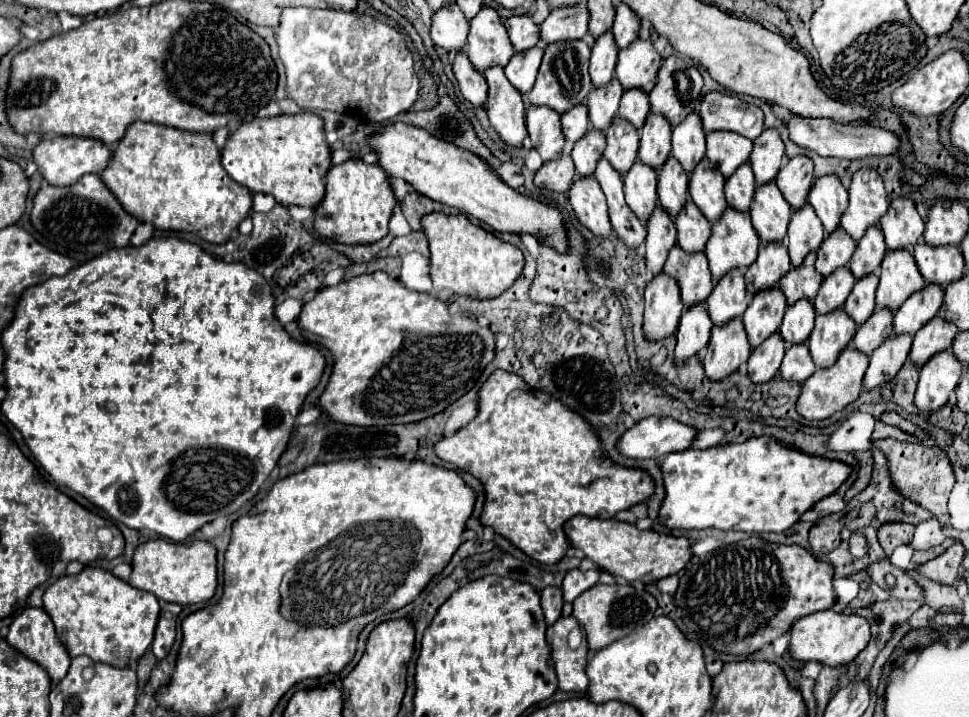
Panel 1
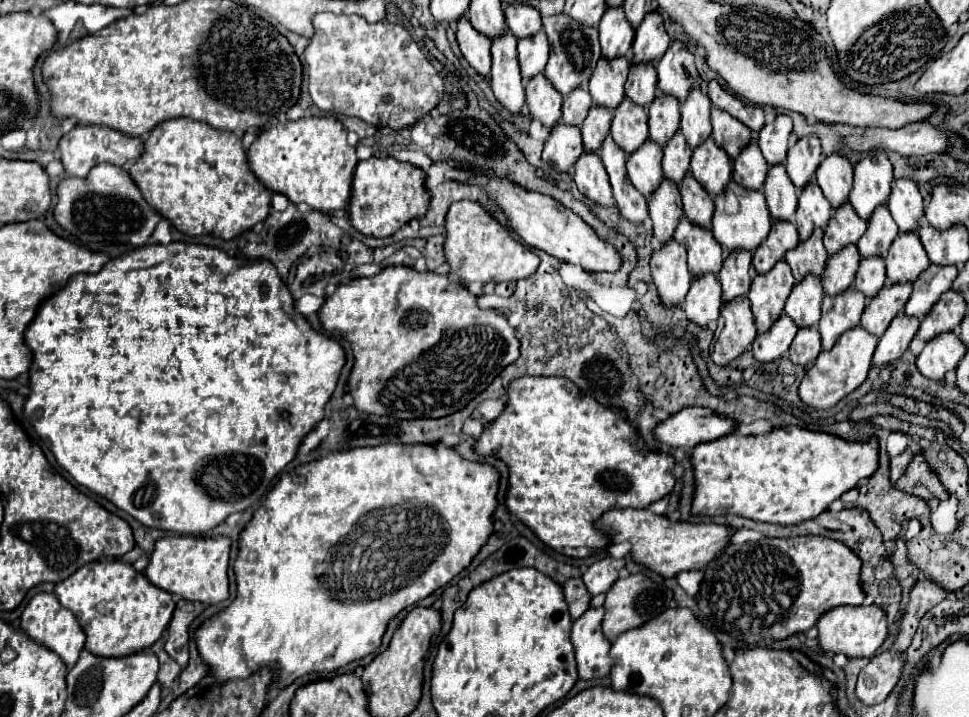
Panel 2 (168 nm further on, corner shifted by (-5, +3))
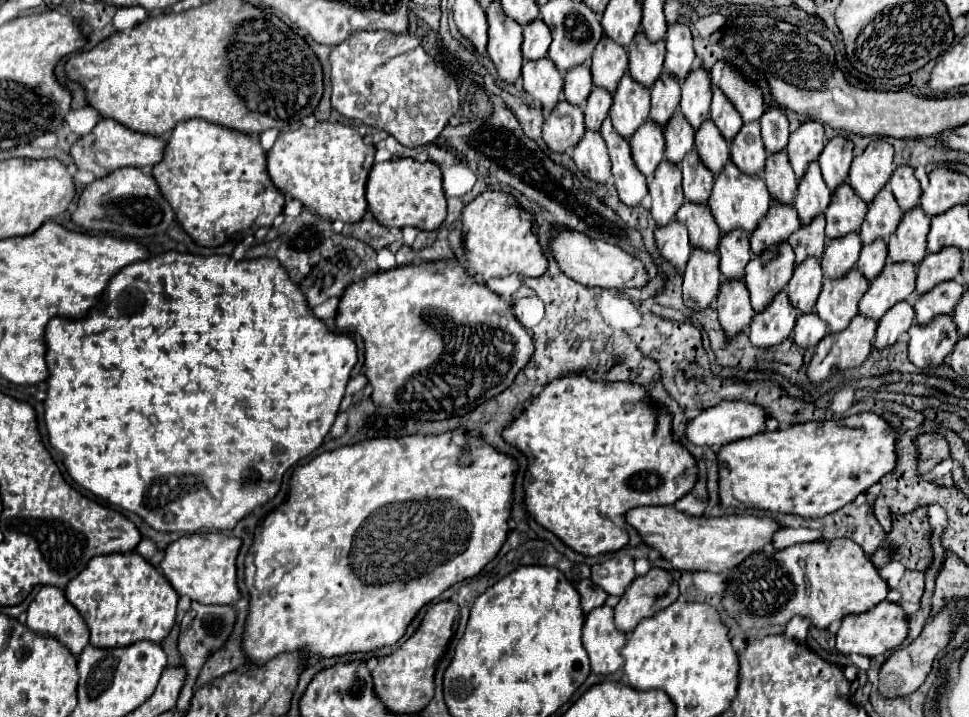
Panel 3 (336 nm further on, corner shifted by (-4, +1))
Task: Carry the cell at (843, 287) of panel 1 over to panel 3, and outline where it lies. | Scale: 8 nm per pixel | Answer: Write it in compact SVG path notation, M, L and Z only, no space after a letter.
M850 232L850 236L842 236L838 240L830 240L822 254L822 272L830 278L840 278L850 272L860 256L860 236L858 232Z

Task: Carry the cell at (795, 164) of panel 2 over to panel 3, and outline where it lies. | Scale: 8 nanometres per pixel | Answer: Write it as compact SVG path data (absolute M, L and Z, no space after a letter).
M808 120L800 124L800 128L790 134L786 152L790 156L796 178L802 178L808 164L818 160L822 148L824 148L824 128L816 120Z

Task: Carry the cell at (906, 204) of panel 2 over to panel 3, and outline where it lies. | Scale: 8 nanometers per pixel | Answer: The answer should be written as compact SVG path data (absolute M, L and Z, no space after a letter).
M904 164L904 166L896 166L892 178L890 178L890 190L894 194L894 198L898 200L902 212L908 212L908 208L918 206L920 200L920 182L914 176L914 168Z

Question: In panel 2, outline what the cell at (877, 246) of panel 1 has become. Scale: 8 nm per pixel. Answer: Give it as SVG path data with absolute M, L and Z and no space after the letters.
M879 206L879 210L875 210L875 214L869 218L867 222L867 232L863 234L863 238L859 240L859 254L861 258L871 258L871 256L879 256L885 258L891 242L897 236L897 226L887 210L887 206Z

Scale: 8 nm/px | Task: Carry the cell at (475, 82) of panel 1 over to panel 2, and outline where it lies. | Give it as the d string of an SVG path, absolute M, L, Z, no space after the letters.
M463 18L463 22L457 22L457 42L463 52L463 58L475 68L475 72L481 78L489 78L491 70L491 42L483 38L469 22Z

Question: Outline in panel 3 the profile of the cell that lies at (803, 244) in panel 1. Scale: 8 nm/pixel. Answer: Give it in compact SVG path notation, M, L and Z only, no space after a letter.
M812 162L806 174L798 180L798 190L794 198L794 206L802 222L810 222L814 216L824 214L824 208L830 204L832 192L828 190L818 162Z

